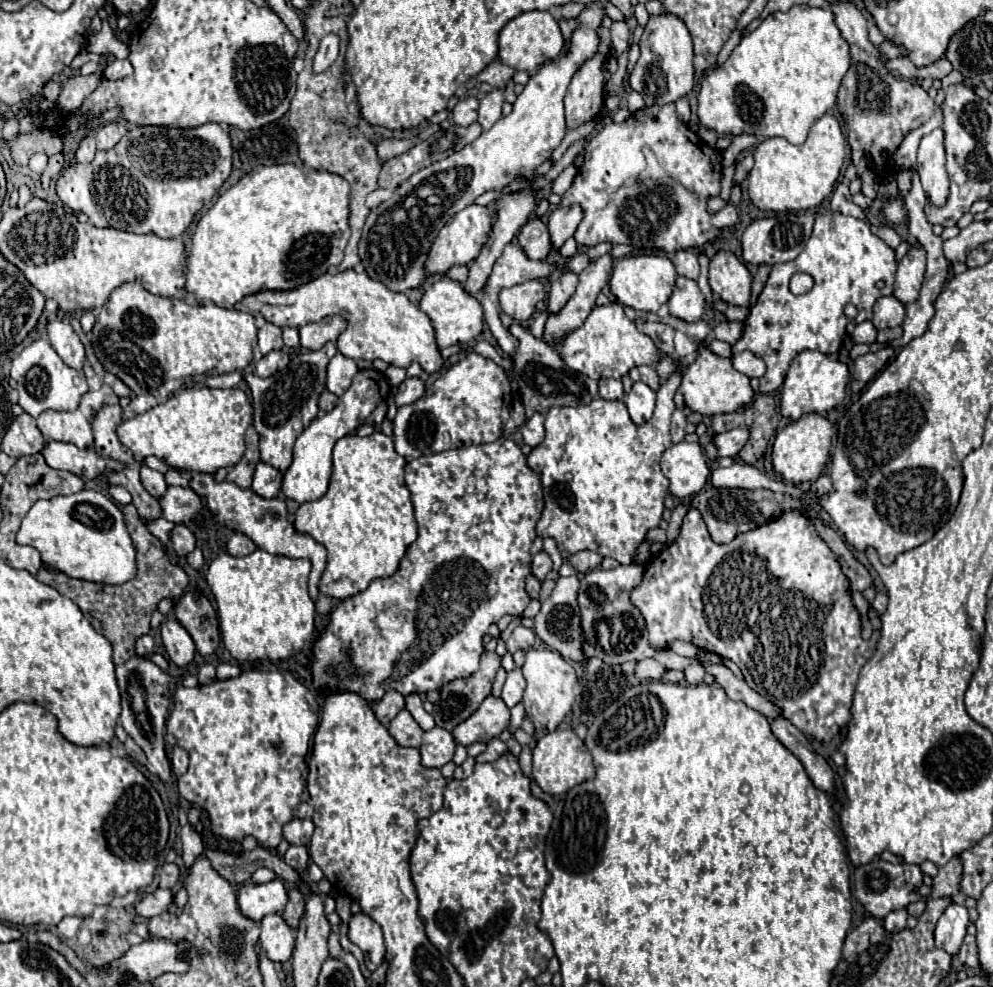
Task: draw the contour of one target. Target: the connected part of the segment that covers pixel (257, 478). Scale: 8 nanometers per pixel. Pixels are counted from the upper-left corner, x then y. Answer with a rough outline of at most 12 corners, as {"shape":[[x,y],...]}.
{"shape":[[270,464],[256,466],[252,490],[278,498],[282,474]]}

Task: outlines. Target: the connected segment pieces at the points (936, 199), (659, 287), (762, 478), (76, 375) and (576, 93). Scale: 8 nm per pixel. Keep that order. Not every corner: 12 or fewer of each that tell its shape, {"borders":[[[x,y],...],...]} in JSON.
{"borders":[[[944,130],[926,134],[918,148],[918,172],[928,200],[948,196]],[[666,256],[616,260],[610,294],[638,312],[658,312],[674,290]],[[744,462],[712,472],[716,488],[768,488],[792,494],[788,484],[770,480]],[[48,340],[14,360],[18,404],[38,418],[74,410],[88,392]],[[610,30],[598,54],[576,72],[564,98],[568,128],[594,120],[604,102],[602,66]]]}

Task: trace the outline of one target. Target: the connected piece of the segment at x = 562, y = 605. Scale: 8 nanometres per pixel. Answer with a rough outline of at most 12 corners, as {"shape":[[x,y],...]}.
{"shape":[[576,576],[558,578],[534,632],[584,666]]}

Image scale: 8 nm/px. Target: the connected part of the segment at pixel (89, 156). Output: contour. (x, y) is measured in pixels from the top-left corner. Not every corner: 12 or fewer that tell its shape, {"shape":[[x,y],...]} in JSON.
{"shape":[[86,136],[76,152],[78,164],[90,164],[96,156],[94,138]]}

